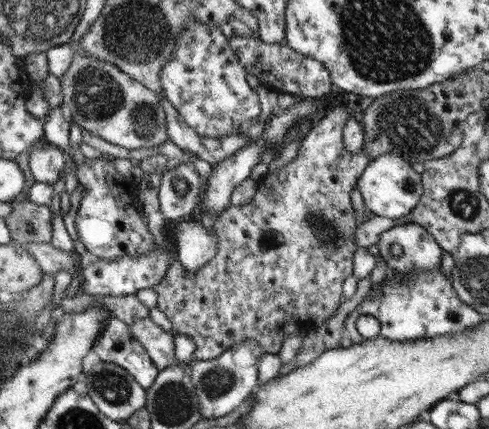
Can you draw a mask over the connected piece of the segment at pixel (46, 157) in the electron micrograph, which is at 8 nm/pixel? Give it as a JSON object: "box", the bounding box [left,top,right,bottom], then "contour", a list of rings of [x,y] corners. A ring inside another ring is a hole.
{"box":[29,145,66,185],"contour":[[[54,145],[34,150],[29,156],[30,172],[35,182],[53,185],[65,168],[66,157],[60,147]]]}

